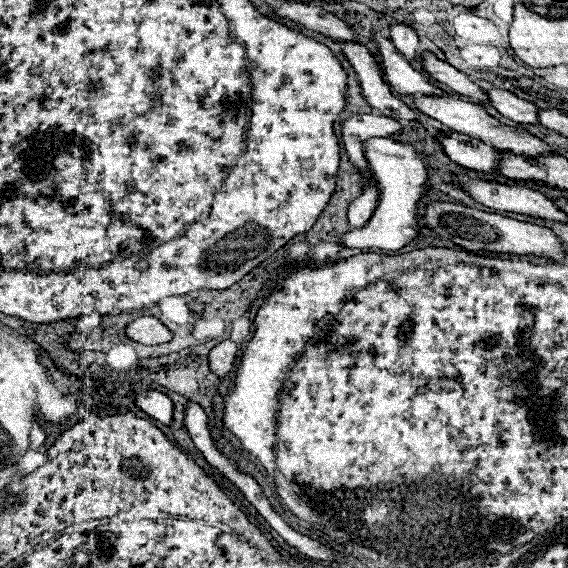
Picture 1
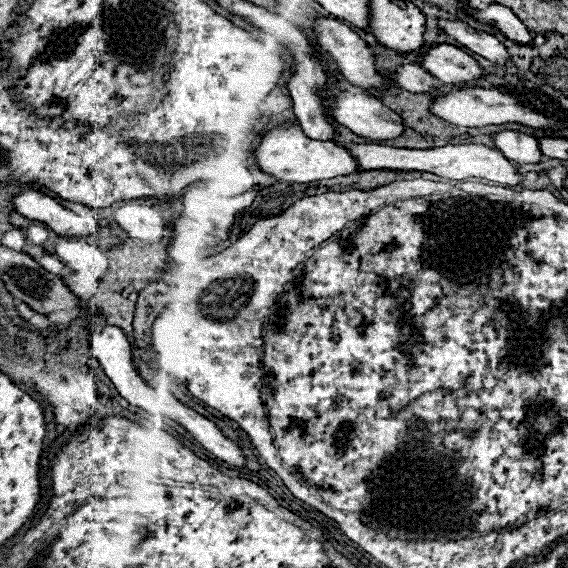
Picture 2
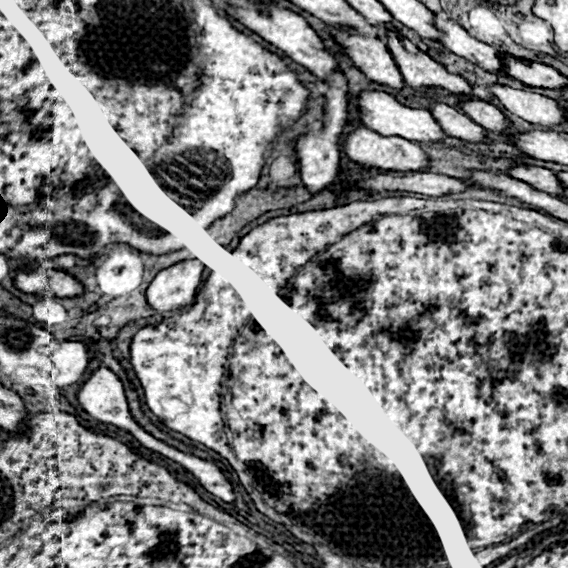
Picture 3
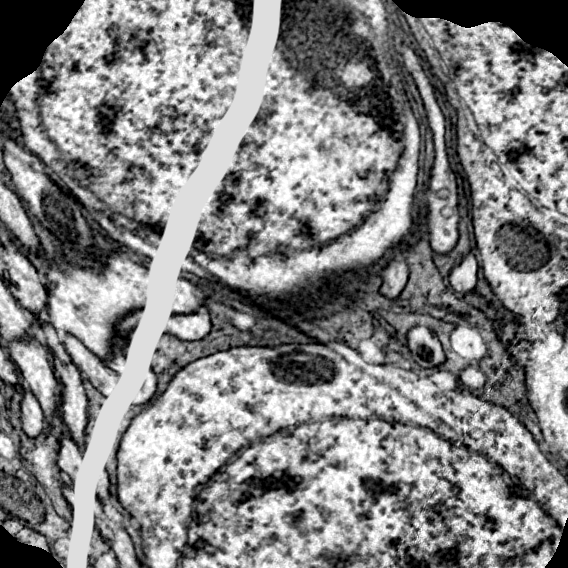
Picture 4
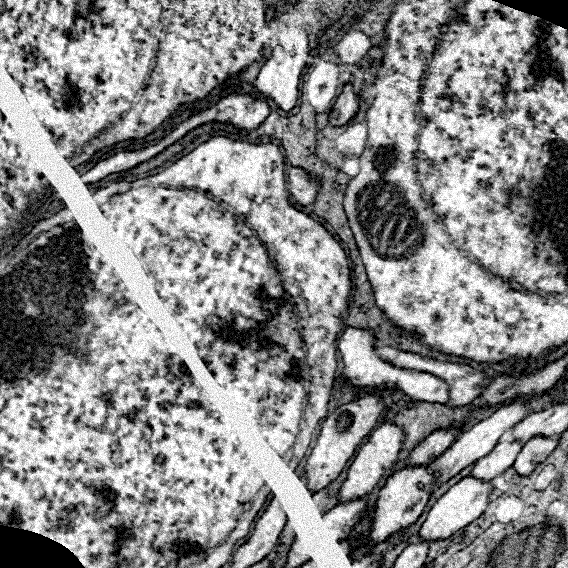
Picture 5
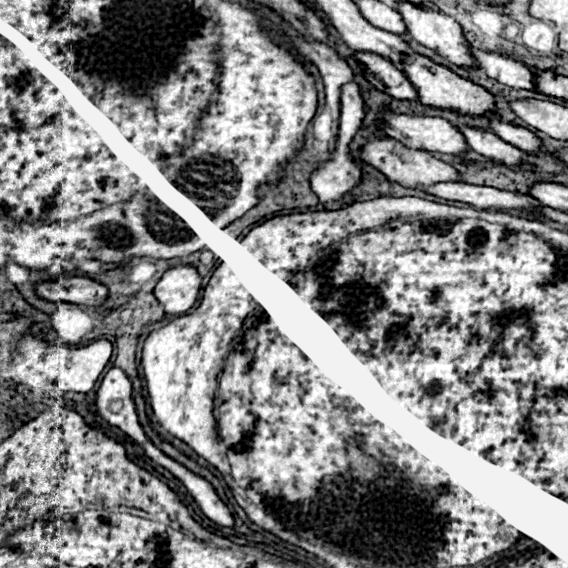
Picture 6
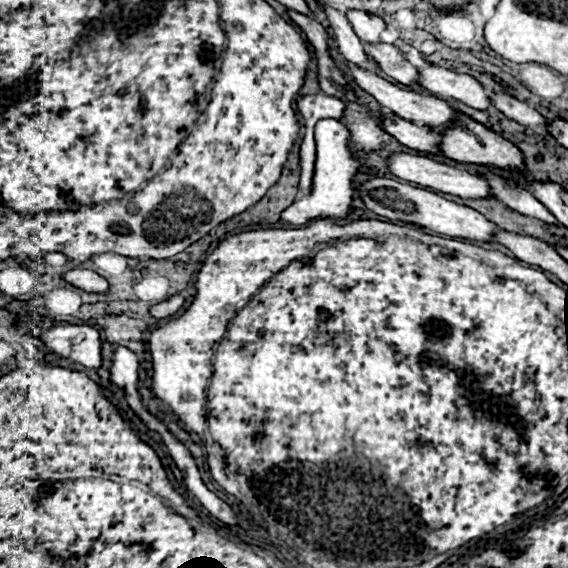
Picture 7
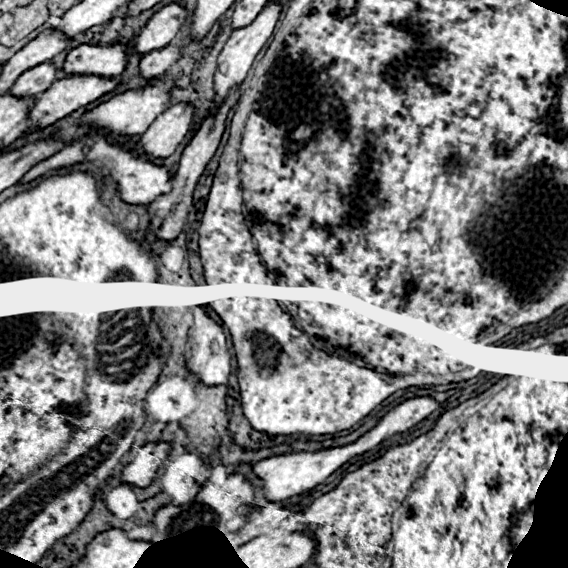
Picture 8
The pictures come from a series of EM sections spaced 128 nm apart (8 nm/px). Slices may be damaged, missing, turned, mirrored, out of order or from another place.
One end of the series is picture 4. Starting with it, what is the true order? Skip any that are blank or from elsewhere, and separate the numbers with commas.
4, 1, 7, 5, 6, 3, 8, 2

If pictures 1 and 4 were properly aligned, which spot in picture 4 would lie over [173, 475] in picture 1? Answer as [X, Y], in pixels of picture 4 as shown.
[498, 227]

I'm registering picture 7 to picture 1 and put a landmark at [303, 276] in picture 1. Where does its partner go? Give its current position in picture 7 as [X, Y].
[252, 251]

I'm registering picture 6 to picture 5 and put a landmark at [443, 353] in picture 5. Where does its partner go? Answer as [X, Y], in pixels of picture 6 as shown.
[322, 112]

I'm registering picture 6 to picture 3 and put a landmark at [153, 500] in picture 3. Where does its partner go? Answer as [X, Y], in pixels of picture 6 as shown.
[144, 518]

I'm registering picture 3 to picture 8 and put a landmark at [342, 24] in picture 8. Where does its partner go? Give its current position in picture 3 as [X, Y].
[529, 263]

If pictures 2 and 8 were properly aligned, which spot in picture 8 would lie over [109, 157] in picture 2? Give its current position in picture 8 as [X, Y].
[85, 412]

